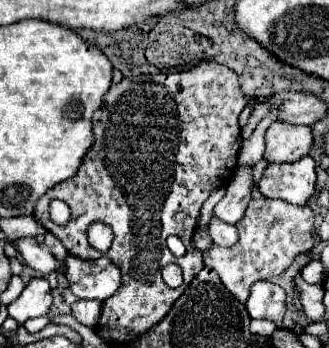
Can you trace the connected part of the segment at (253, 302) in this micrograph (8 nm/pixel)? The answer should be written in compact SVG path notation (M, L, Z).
M268 280L256 282L250 288L246 308L248 308L250 318L272 320L280 326L286 312L286 292Z

